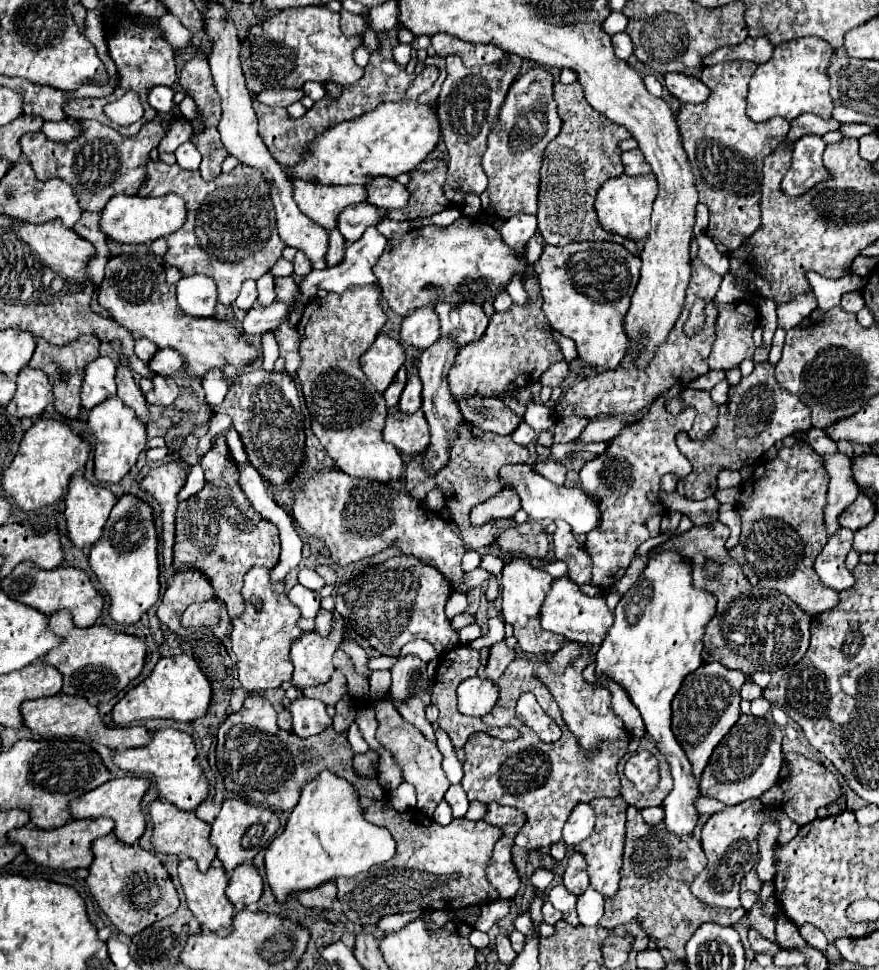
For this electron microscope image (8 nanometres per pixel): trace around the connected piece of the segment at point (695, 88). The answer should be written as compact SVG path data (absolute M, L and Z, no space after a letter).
M666 74L664 84L684 104L686 102L690 102L690 104L704 102L710 92L708 86L700 78L688 76L688 74Z

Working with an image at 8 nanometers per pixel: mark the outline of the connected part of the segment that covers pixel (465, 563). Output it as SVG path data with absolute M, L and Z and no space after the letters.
M473 550L467 551L462 559L462 569L465 572L472 571L479 567L480 561L481 557L478 555L477 552Z

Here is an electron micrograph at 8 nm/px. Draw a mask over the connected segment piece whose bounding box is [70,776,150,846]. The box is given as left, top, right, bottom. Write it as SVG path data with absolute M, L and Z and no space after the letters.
M124 776L124 778L112 778L106 784L98 786L96 790L86 792L84 796L76 798L70 802L70 818L72 820L82 820L82 818L112 818L114 820L114 836L118 836L118 840L122 840L124 844L134 844L144 828L146 828L146 820L140 812L140 800L148 788L150 780L146 778L136 778L136 776Z

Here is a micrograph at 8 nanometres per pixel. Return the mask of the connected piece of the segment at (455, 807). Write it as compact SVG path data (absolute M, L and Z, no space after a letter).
M460 784L450 786L450 788L448 788L448 792L444 794L444 800L450 804L450 808L452 808L452 814L454 814L454 816L462 818L462 816L466 814L466 810L468 810L468 798L466 798L466 792L462 790L462 786L460 786Z

